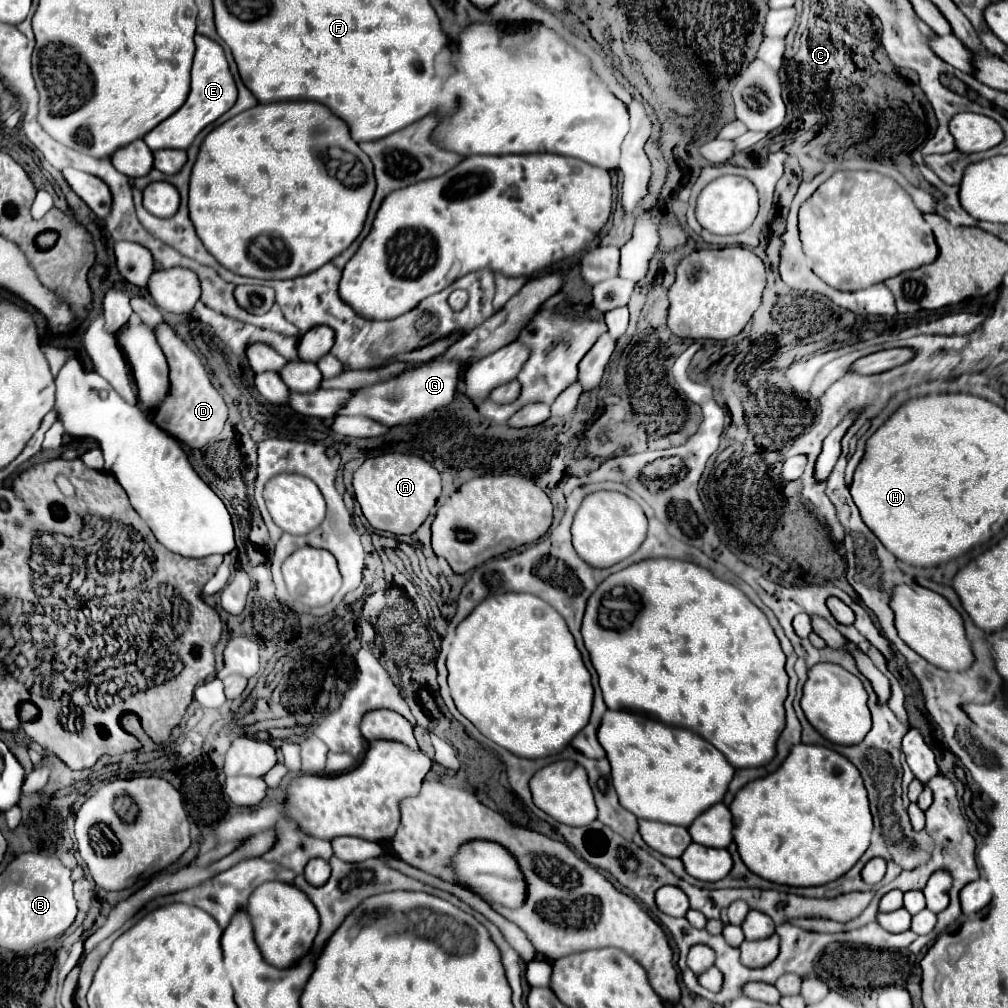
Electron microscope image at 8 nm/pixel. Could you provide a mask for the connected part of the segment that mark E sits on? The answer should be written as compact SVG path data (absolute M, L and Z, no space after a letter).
M195 35L195 47L197 47L197 51L195 51L193 67L191 67L191 93L177 113L173 113L165 121L161 121L153 131L149 131L145 135L145 143L149 145L151 151L165 149L165 147L169 147L169 149L189 147L193 143L193 139L197 137L197 133L203 127L207 127L209 123L213 123L215 119L219 119L225 111L229 111L237 99L235 81L229 73L229 65L223 55L223 49L205 35Z

